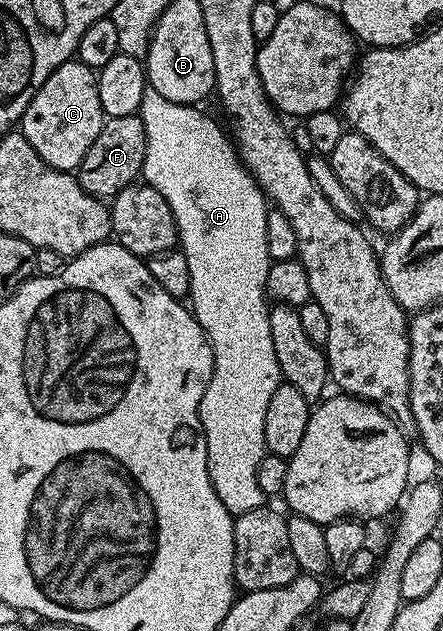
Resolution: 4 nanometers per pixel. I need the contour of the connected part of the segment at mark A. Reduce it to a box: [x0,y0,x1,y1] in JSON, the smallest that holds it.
[137,89,283,517]

